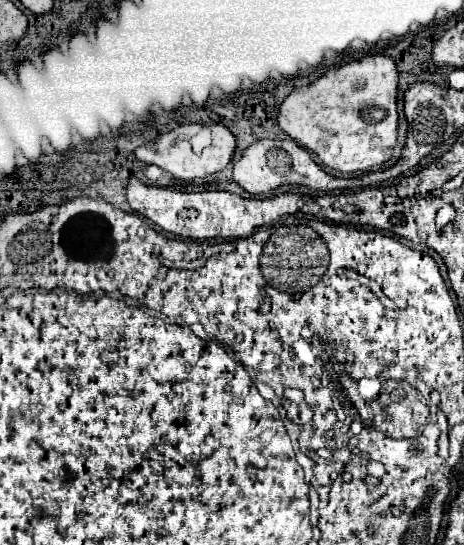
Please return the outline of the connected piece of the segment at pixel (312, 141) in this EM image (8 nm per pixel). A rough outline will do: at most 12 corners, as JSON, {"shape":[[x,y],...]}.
{"shape":[[382,54],[290,92],[278,124],[342,174],[390,160],[398,70]]}

